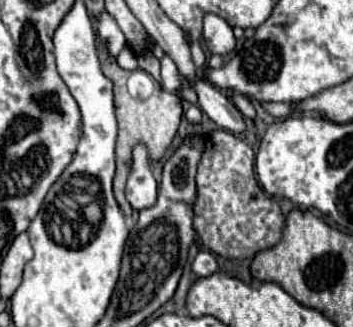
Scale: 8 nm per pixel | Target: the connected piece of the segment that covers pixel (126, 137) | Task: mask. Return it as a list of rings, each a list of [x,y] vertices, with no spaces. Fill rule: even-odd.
[[[107,57],[103,61],[103,73],[113,81],[115,85],[115,109],[117,109],[117,123],[119,123],[119,137],[117,137],[117,175],[113,181],[113,189],[115,189],[115,199],[123,211],[125,217],[131,217],[131,205],[125,199],[125,181],[127,181],[127,173],[129,173],[129,165],[131,165],[131,149],[137,143],[145,143],[149,147],[149,153],[153,159],[161,159],[163,153],[167,151],[167,147],[171,145],[181,115],[183,115],[183,107],[181,107],[181,97],[177,93],[169,93],[165,91],[161,85],[157,85],[155,93],[149,99],[133,99],[127,93],[127,77],[129,71],[121,69],[117,65],[115,57]]]

